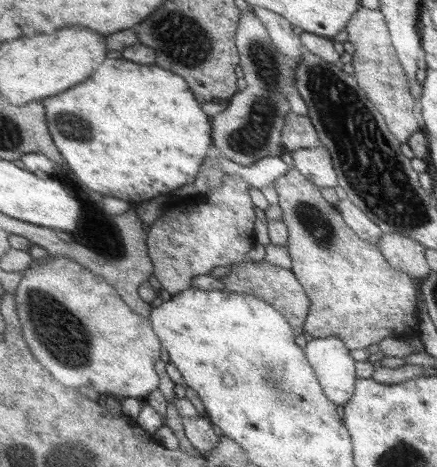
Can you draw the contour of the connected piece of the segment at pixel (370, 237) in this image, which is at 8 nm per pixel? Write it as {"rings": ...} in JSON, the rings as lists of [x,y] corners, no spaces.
{"rings":[[[348,198],[337,203],[341,215],[345,218],[347,225],[363,240],[370,245],[378,247],[378,243],[384,236],[384,231],[367,217],[363,210],[355,206]]]}

